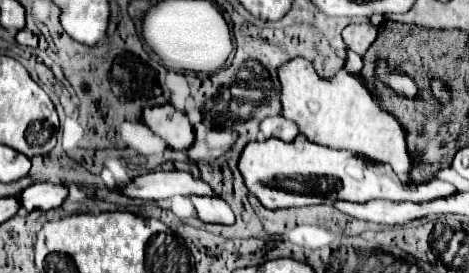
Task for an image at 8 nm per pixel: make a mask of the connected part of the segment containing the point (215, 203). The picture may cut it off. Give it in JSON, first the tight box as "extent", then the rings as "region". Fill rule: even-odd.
{"extent":[192,198,234,224],"region":[[[192,198],[194,208],[198,210],[200,220],[214,222],[214,224],[234,224],[234,212],[222,198]]]}

